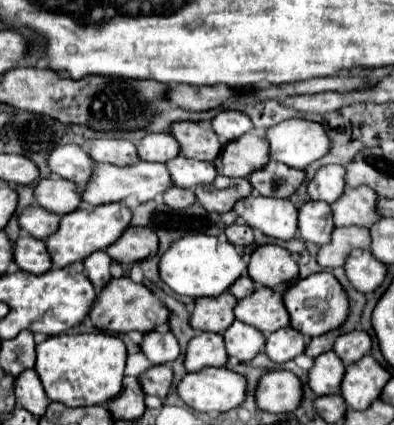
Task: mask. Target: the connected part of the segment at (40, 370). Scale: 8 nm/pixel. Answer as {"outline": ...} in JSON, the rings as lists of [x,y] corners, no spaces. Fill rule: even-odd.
{"outline":[[[105,332],[97,334],[59,334],[51,336],[45,342],[37,344],[37,364],[35,370],[41,378],[41,384],[45,388],[45,394],[55,400],[63,402],[65,406],[97,406],[97,404],[107,404],[111,398],[115,398],[121,390],[121,380],[123,380],[123,370],[125,370],[125,344],[121,338]]]}

